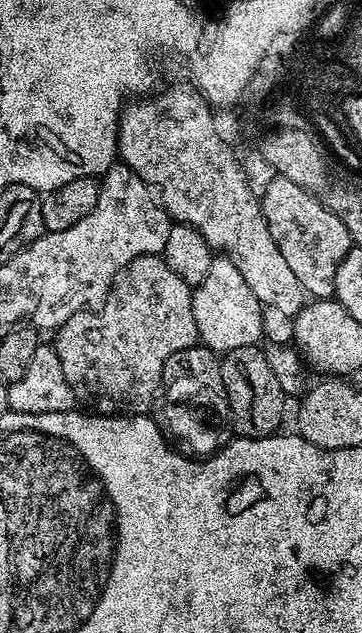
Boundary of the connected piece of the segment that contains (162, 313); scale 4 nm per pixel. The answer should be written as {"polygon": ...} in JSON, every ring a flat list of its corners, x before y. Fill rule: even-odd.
{"polygon":[[140,255,121,272,102,307,75,313,62,327,56,328,55,335,57,340,52,340,51,346,59,353,59,361,63,361,67,385,71,385,78,400,82,404,85,402,84,406,90,412,114,417,143,415,150,410,148,407,152,403,154,406,167,375,167,364,173,355,198,346,193,292,190,284,174,273,161,255]]}

